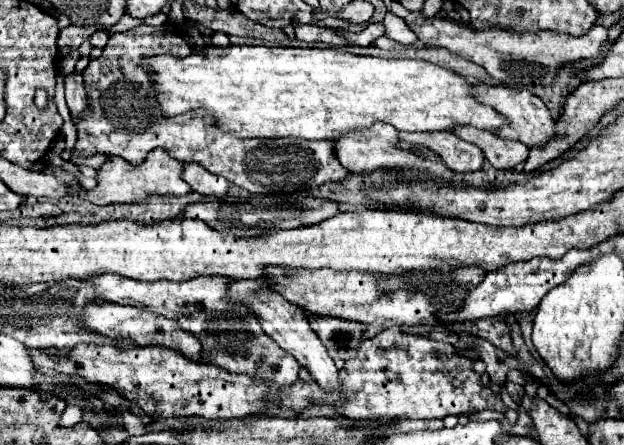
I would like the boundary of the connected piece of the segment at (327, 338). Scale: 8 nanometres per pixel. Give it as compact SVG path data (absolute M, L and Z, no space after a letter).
M308 317L332 359L352 359L362 343L364 325L338 317Z

